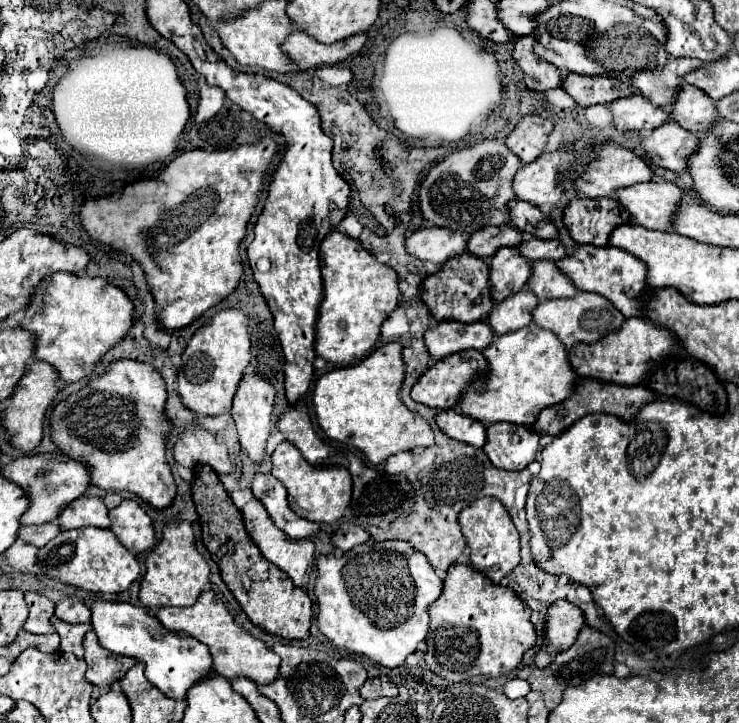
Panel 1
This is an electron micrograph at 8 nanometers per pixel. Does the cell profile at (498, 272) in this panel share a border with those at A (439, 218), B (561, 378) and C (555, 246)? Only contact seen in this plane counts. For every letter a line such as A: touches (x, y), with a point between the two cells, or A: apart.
A: apart
B: apart
C: touches (522, 255)

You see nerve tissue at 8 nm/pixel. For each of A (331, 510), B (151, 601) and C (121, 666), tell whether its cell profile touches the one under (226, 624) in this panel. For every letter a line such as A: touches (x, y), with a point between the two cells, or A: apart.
A: apart
B: touches (182, 606)
C: apart

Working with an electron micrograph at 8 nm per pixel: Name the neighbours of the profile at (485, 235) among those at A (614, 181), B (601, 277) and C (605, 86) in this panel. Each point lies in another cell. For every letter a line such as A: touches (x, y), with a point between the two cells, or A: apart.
A: apart
B: apart
C: apart

